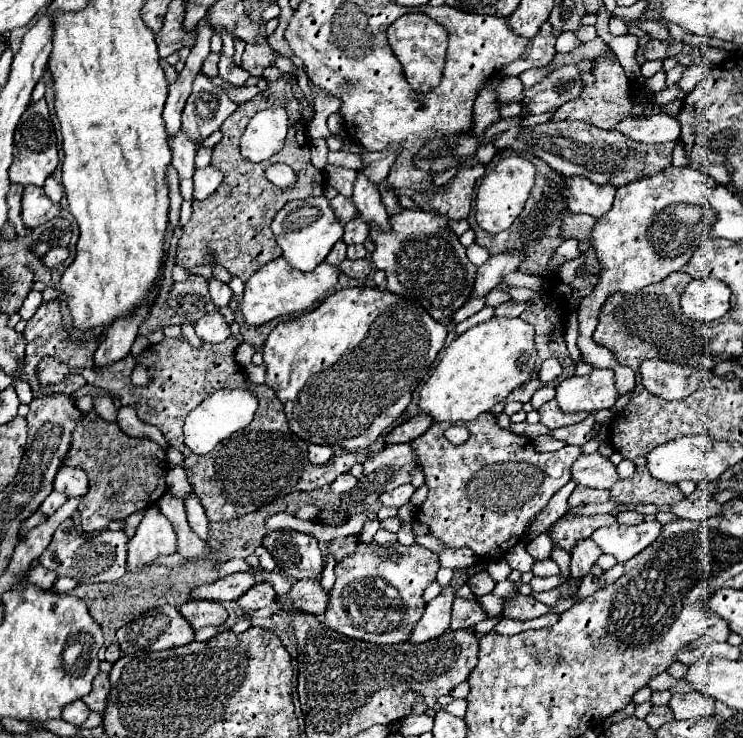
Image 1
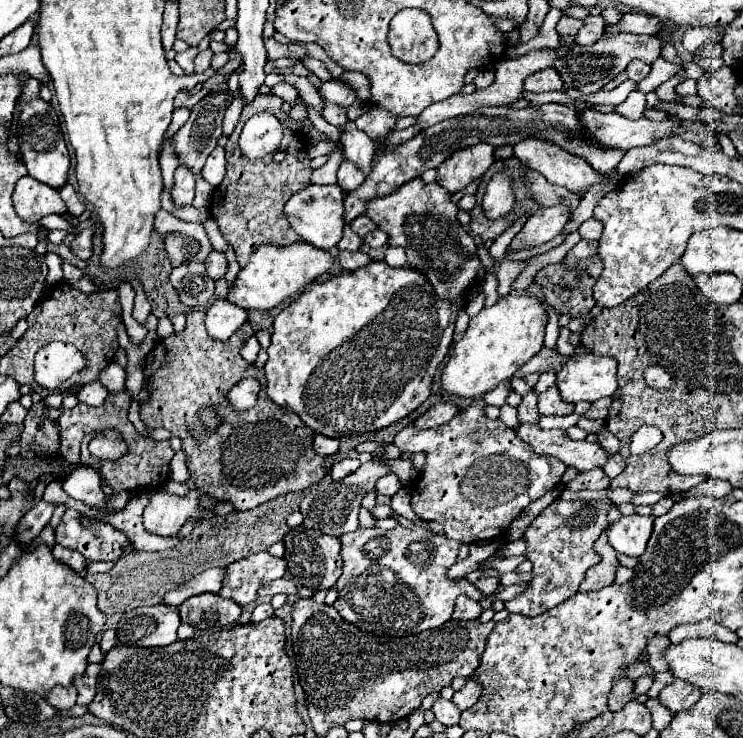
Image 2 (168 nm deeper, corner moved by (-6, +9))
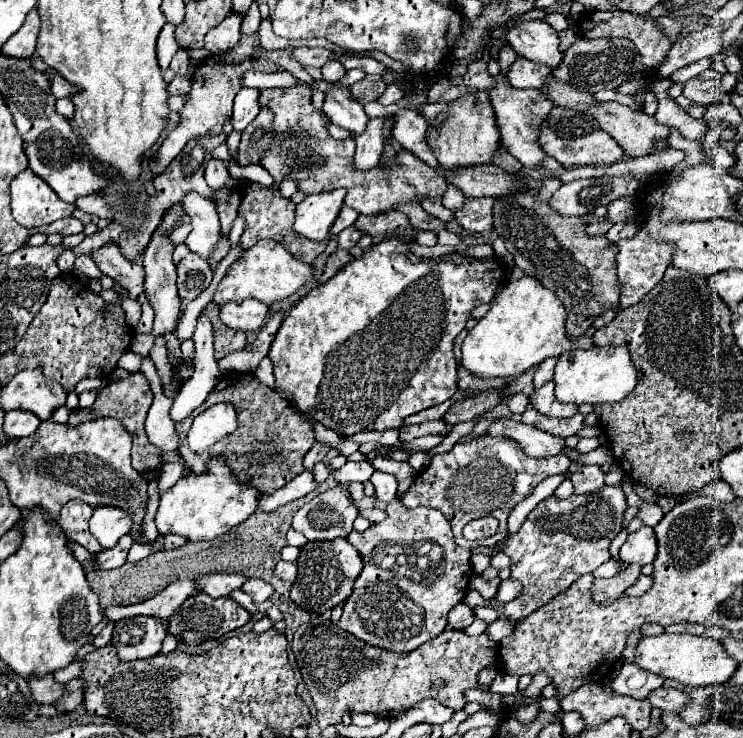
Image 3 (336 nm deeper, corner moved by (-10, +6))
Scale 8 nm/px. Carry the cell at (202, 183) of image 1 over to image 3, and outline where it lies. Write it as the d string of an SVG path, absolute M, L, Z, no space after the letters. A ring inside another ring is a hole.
M209 159L209 163L205 165L205 179L207 179L209 187L211 189L223 189L227 177L229 177L229 171L227 171L225 161Z

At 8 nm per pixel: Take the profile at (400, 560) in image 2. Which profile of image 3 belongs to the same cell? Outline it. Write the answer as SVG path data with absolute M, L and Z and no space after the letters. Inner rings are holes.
M393 499L387 503L385 513L387 513L387 517L381 523L375 523L367 531L361 531L361 533L351 531L347 537L347 541L351 541L353 547L357 547L357 551L363 559L363 573L359 575L359 579L373 577L373 579L377 579L377 583L381 579L381 587L375 585L375 581L373 581L373 585L369 585L369 589L367 589L357 579L355 591L353 591L351 599L347 599L347 603L343 607L343 615L337 625L371 647L379 647L379 649L397 653L409 653L409 651L417 649L419 645L423 645L425 641L435 639L445 629L447 613L457 603L463 601L467 587L469 587L469 577L471 577L471 551L463 549L455 543L447 517L441 515L437 509L431 509L431 507L407 509L401 503L397 503L397 499Z

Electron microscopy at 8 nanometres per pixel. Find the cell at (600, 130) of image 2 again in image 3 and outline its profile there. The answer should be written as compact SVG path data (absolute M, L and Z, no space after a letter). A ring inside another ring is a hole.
M561 107L551 109L547 119L541 123L537 143L549 157L559 161L563 167L611 165L611 163L619 161L619 157L623 155L623 149L619 147L619 143L615 143L615 139L611 135L607 135L599 127L599 123L595 123L595 119L591 119L589 115L579 115L577 111L561 109Z

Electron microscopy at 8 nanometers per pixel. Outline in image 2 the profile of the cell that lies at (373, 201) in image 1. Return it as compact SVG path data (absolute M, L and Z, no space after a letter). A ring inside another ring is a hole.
M349 122L341 132L341 144L345 158L353 162L363 174L369 174L375 156L375 142L365 136L365 132L357 130L353 122Z

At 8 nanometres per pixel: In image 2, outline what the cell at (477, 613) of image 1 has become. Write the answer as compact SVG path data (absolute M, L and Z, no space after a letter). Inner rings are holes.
M459 596L457 598L457 602L455 602L455 610L453 610L453 620L475 620L475 618L479 618L481 616L481 606L475 602L475 600L471 600L469 596Z

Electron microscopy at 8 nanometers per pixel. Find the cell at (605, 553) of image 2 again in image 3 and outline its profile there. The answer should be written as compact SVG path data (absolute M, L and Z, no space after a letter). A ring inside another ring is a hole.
M633 563L621 575L615 575L609 579L595 579L593 589L591 589L593 601L599 605L615 603L619 597L625 595L625 589L631 587L639 575L641 575L641 567Z

